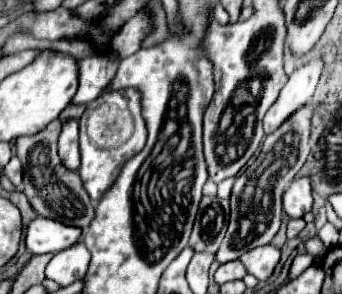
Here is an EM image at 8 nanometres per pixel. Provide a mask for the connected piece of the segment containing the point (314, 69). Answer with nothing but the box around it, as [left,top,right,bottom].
[263,59,323,135]

